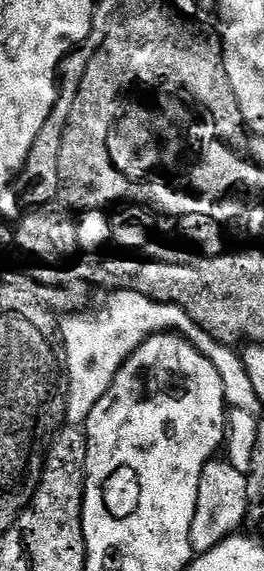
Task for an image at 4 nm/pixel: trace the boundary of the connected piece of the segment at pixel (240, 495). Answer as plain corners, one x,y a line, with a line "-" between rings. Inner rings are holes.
213,459
206,463
198,483
198,503
194,507
194,523
190,523
190,543
193,554
209,553
233,536
248,519
248,474
228,461

